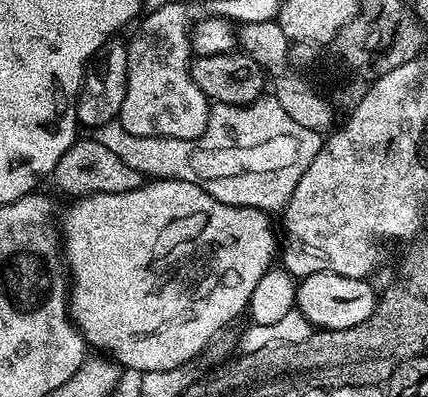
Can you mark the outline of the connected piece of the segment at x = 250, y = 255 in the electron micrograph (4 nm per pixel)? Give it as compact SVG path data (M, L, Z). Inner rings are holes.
M150 179L145 183L139 185L134 190L120 191L119 194L112 193L89 193L86 196L79 196L77 199L70 201L71 205L67 207L66 214L62 217L62 229L60 225L60 245L64 250L64 265L68 270L68 312L71 321L74 323L75 329L82 334L86 340L87 346L96 348L98 351L105 351L119 366L129 367L135 369L140 373L168 371L169 369L180 368L182 366L189 366L194 360L193 357L217 335L218 331L224 325L230 325L237 319L241 313L245 314L250 307L250 300L252 299L252 291L256 288L256 283L269 269L272 267L273 259L276 257L276 249L274 253L274 229L270 226L271 214L264 209L253 209L252 207L240 207L239 205L229 205L228 203L220 203L220 199L216 199L212 195L208 195L208 191L204 191L196 183L188 183L187 181L176 181L173 179Z

